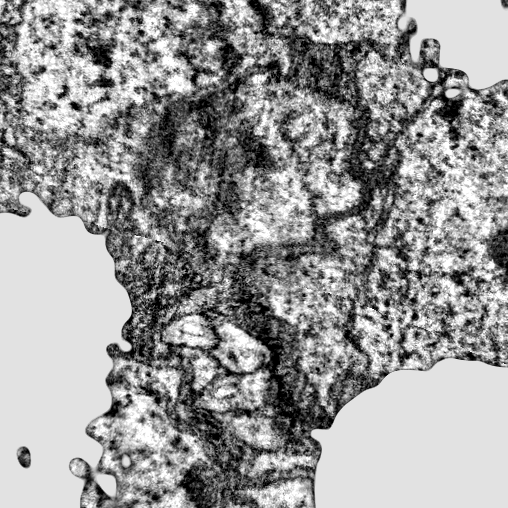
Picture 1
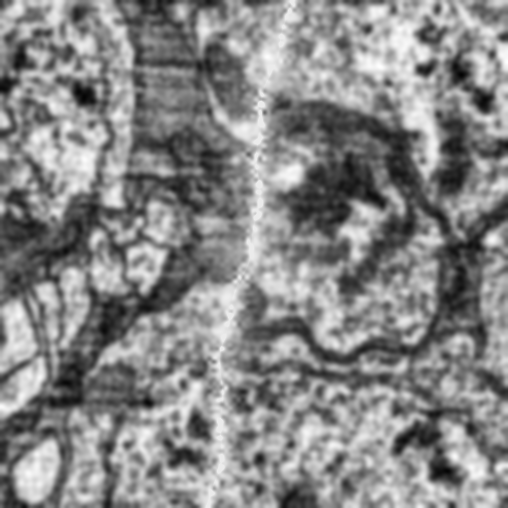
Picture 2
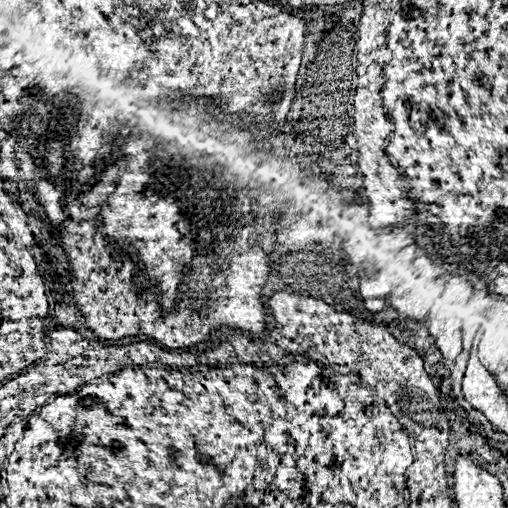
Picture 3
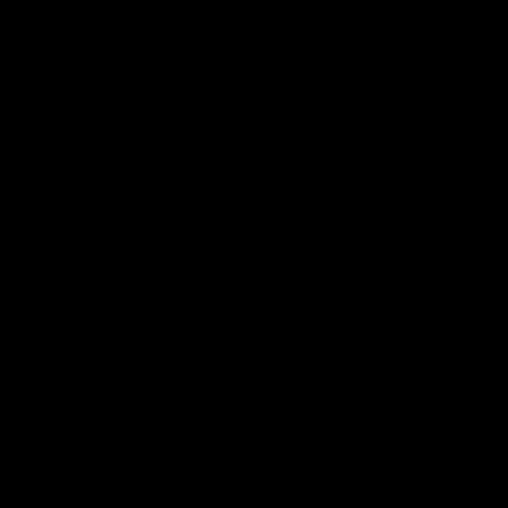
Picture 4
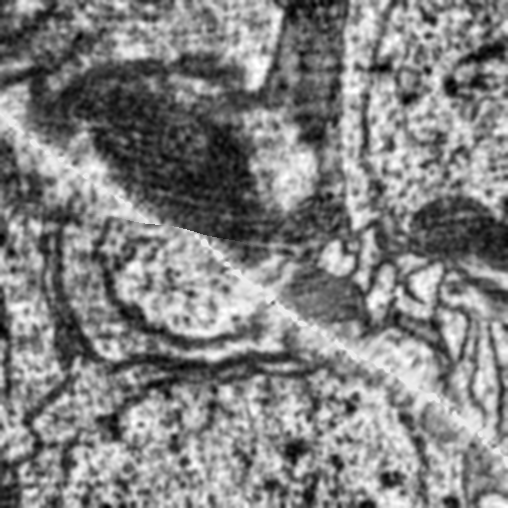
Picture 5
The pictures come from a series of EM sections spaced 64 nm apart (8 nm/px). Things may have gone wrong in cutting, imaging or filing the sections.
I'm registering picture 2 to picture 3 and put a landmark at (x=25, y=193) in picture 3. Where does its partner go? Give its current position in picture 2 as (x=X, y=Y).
(x=481, y=208)

